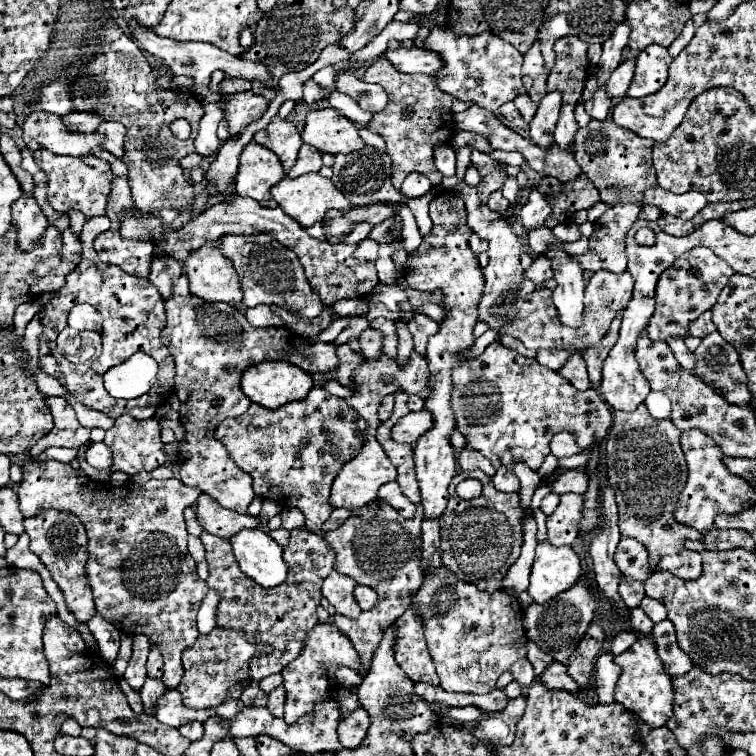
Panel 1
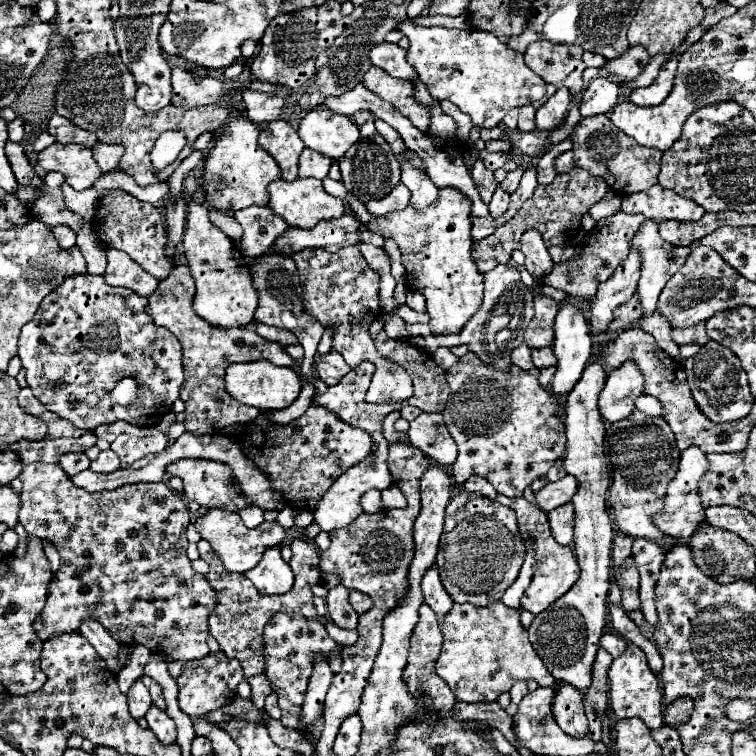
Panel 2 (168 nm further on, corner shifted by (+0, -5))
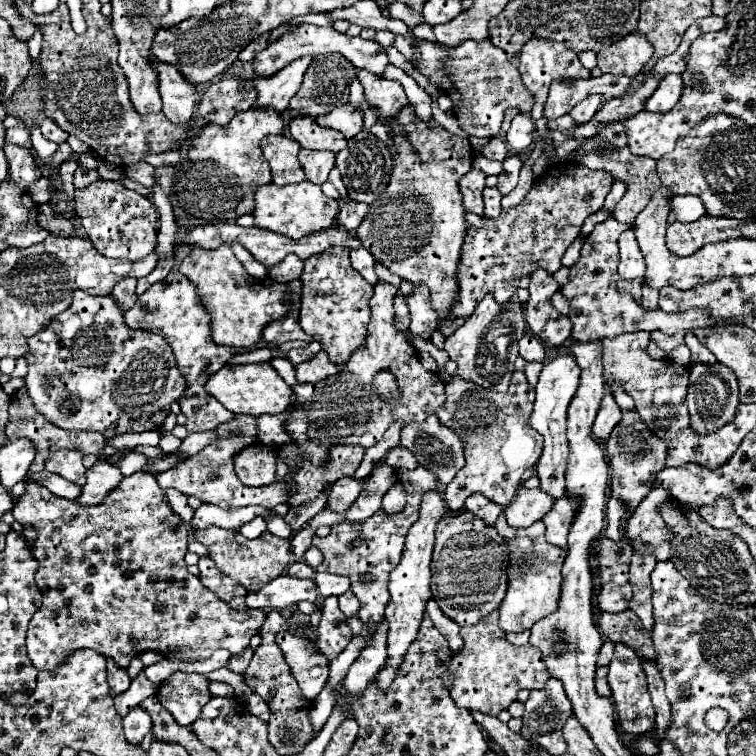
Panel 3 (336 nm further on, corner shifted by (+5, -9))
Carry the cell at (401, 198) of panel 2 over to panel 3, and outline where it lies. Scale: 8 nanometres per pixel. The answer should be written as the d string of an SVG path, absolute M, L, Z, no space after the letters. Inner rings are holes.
M343 202L341 208L339 208L337 220L339 220L339 224L343 228L355 230L363 222L363 218L367 216L367 212L369 212L367 204L361 204L361 202Z

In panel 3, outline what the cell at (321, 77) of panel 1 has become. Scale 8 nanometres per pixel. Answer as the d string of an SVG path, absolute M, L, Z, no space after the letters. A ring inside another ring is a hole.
M155 64L155 70L159 70L163 114L173 124L187 122L197 106L197 86L191 84L173 64Z

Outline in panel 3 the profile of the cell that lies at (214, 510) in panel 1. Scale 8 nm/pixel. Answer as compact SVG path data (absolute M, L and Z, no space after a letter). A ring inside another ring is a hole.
M209 526L209 528L203 528L203 530L195 530L193 538L207 546L209 558L213 558L213 562L217 564L217 568L223 574L235 578L247 590L257 590L261 584L269 582L271 578L281 576L291 562L289 540L273 536L271 532L263 532L259 538L247 540L237 530L225 530L225 528L219 528L219 526Z

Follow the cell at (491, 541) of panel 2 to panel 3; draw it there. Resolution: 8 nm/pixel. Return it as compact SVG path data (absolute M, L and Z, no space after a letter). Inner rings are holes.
M461 510L443 516L437 524L437 542L431 562L431 590L439 608L459 626L471 626L491 614L505 598L509 580L509 546L495 526L487 526L475 514Z

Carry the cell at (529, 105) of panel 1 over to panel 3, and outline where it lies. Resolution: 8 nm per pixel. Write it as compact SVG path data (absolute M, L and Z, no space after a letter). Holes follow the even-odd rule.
M517 114L507 130L507 142L513 150L521 152L535 140L535 120L529 114Z

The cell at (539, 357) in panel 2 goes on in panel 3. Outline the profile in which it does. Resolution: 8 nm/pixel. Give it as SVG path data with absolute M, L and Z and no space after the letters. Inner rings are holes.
M525 334L519 340L519 354L527 360L527 362L543 362L545 360L545 346L539 338L535 338L533 334Z

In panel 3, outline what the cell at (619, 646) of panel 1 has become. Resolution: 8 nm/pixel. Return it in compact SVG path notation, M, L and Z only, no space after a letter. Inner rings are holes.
M603 642L601 650L599 650L599 658L597 658L597 666L607 666L613 658L615 652L615 644L613 642Z

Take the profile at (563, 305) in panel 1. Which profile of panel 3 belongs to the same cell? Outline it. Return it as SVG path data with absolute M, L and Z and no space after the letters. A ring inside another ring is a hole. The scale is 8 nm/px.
M563 354L545 364L545 368L541 370L539 382L535 386L537 398L535 398L535 408L533 408L529 422L545 438L543 454L541 454L535 470L541 480L539 488L545 490L547 494L551 494L553 498L561 498L565 494L565 466L567 466L567 456L569 456L567 438L565 438L565 424L567 424L565 418L567 418L567 406L577 390L577 384L579 384L579 366L573 356Z

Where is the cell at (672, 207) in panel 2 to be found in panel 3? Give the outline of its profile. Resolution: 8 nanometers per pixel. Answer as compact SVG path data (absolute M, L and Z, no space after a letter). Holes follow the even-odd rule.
M671 196L669 206L679 222L695 222L705 214L705 206L701 198L695 196Z

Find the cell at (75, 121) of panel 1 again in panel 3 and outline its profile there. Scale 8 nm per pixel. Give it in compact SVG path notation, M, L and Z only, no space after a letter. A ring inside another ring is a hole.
M45 118L45 120L41 122L41 132L43 132L43 136L45 136L47 140L57 142L57 144L67 142L67 138L69 138L69 134L67 134L65 130L61 130L51 118Z

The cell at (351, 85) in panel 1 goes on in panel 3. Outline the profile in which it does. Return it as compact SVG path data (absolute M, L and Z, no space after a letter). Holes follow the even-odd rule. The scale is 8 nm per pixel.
M341 106L339 110L333 110L331 114L319 118L317 122L321 126L329 126L343 132L345 138L353 138L363 128L363 114L359 114L359 110L351 110L351 106Z

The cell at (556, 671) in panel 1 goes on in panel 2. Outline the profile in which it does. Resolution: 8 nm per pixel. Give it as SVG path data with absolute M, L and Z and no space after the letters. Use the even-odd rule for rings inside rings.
M562 684L554 698L554 718L558 726L574 738L588 734L588 718L582 704L582 694L570 684Z

